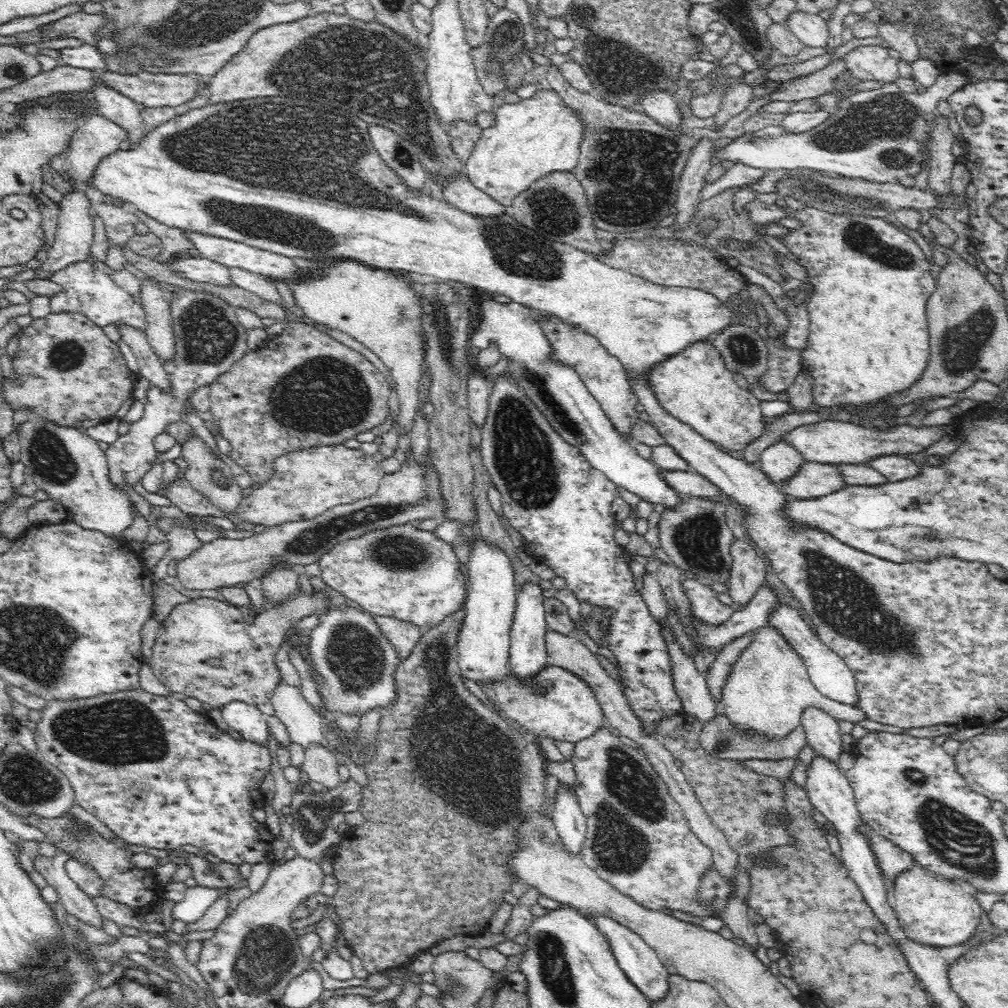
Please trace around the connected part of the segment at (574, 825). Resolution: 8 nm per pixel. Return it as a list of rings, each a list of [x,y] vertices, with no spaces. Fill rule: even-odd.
[[[560,787],[553,802],[550,820],[556,830],[558,844],[564,846],[566,853],[576,853],[584,840],[584,815],[580,813],[570,790]]]

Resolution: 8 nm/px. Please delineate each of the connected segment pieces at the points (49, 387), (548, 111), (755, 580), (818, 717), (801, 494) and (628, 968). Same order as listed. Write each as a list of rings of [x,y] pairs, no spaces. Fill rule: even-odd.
[[[48,312],[43,319],[33,319],[22,326],[13,336],[15,342],[14,356],[12,359],[13,369],[16,372],[16,377],[12,380],[7,380],[2,384],[4,396],[13,405],[13,408],[28,406],[33,407],[40,416],[55,420],[56,422],[63,422],[63,424],[71,423],[72,426],[80,427],[85,430],[90,425],[95,425],[99,422],[106,421],[107,419],[114,417],[114,414],[120,412],[120,406],[127,397],[131,396],[133,385],[136,382],[136,375],[130,371],[125,361],[122,358],[122,354],[119,351],[118,346],[102,331],[100,325],[92,322],[87,316],[84,316],[81,312]]]
[[[547,87],[538,88],[531,98],[521,99],[520,102],[515,104],[498,101],[493,107],[493,118],[495,121],[491,126],[488,126],[488,128],[479,127],[478,130],[476,130],[477,136],[473,139],[473,142],[469,147],[469,154],[464,155],[464,157],[460,158],[460,160],[462,170],[461,176],[466,177],[473,187],[476,187],[476,189],[490,196],[490,198],[494,199],[496,202],[499,202],[504,206],[508,206],[508,204],[510,204],[510,200],[512,200],[512,196],[516,196],[518,192],[524,190],[524,188],[528,188],[534,180],[538,180],[538,178],[543,177],[550,172],[571,171],[574,168],[574,164],[576,164],[577,145],[581,140],[580,123],[578,123],[576,115],[574,115],[574,113],[572,113],[572,111],[570,111],[564,103],[562,103],[562,100],[558,99],[552,89]]]
[[[734,541],[729,549],[732,565],[728,574],[728,596],[735,603],[744,602],[753,594],[764,579],[764,558],[758,556],[753,548],[744,541]]]
[[[817,708],[802,710],[799,724],[804,728],[804,742],[814,750],[818,758],[836,765],[842,751],[841,732],[837,719]]]
[[[802,460],[798,470],[780,488],[790,498],[813,498],[840,489],[843,484],[838,463]]]
[[[594,916],[590,918],[590,922],[594,924],[594,929],[602,935],[602,939],[608,945],[608,951],[613,956],[616,967],[623,972],[625,978],[630,982],[649,1003],[661,1000],[669,990],[668,976],[664,966],[656,957],[656,953],[644,944],[642,938],[630,929],[612,921],[610,918]]]

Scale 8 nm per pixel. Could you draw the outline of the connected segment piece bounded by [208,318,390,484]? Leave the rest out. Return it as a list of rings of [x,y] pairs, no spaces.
[[[287,318],[282,323],[284,328],[274,336],[274,346],[268,354],[248,349],[226,372],[208,384],[208,414],[214,418],[221,436],[232,446],[228,456],[248,472],[254,484],[269,480],[272,458],[278,454],[314,444],[353,443],[358,433],[381,424],[389,412],[390,384],[360,352],[310,323]]]

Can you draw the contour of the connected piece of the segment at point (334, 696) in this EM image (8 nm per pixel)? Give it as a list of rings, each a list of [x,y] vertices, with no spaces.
[[[332,604],[328,610],[316,616],[318,624],[306,632],[306,652],[303,654],[303,642],[300,642],[301,654],[305,661],[310,664],[312,682],[316,688],[316,694],[320,698],[325,710],[340,712],[340,714],[352,714],[352,716],[362,716],[368,710],[374,708],[388,708],[397,700],[397,690],[394,682],[394,668],[398,662],[399,654],[395,646],[382,633],[378,624],[374,621],[373,613],[354,606],[334,606]]]

